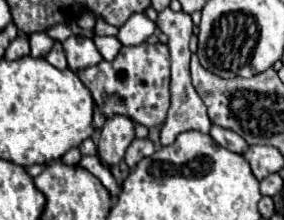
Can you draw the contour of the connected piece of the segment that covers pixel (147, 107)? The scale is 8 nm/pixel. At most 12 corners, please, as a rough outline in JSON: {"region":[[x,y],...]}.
{"region":[[168,45],[122,47],[78,71],[106,117],[162,125]]}

